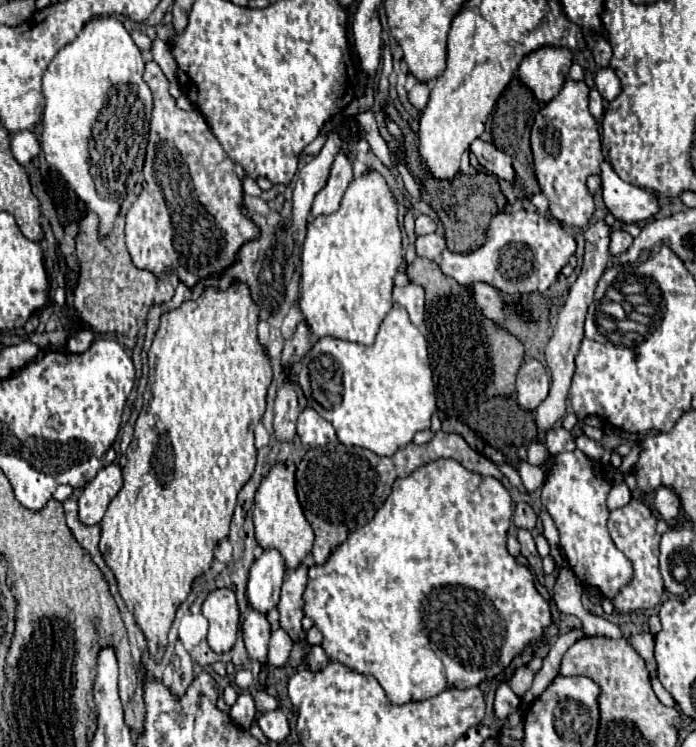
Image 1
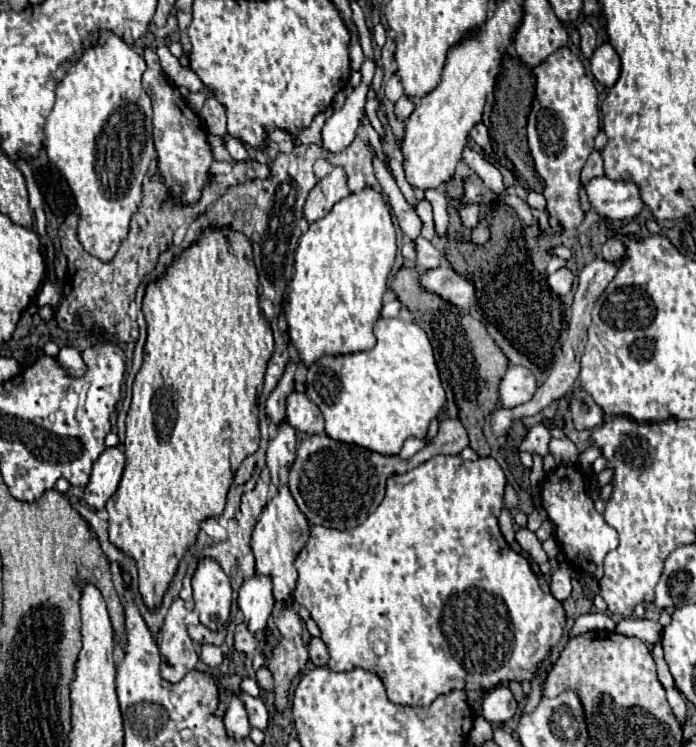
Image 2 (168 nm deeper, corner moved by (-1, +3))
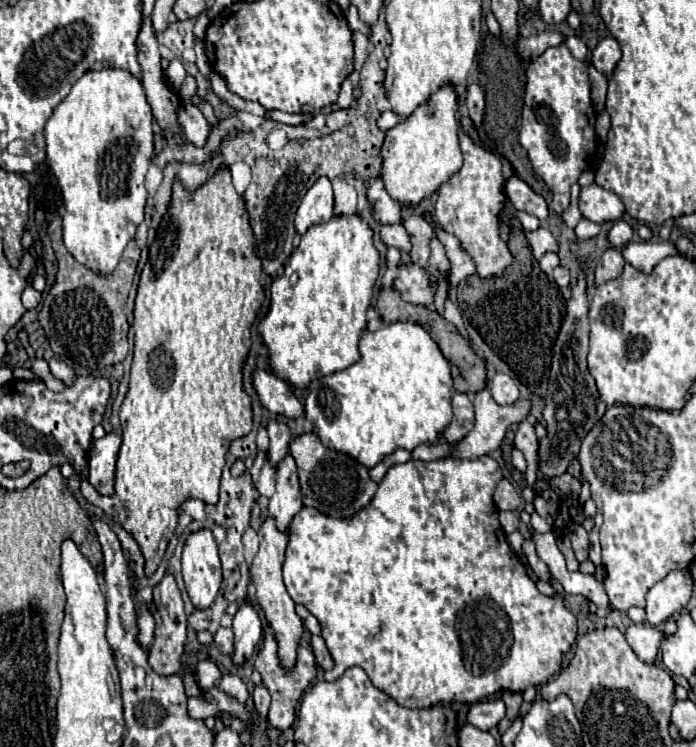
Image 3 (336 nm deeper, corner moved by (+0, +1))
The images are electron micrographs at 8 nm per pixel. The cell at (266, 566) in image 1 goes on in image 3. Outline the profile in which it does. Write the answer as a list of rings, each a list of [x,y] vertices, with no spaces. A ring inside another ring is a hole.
[[[240,605],[234,615],[234,665],[246,665],[262,635],[262,621],[252,605]]]

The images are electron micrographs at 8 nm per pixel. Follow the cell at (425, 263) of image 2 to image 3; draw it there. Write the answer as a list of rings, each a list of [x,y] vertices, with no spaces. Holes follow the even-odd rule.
[[[380,223],[376,231],[378,231],[382,243],[386,243],[388,247],[398,247],[398,249],[410,251],[410,239],[402,225],[382,225]]]

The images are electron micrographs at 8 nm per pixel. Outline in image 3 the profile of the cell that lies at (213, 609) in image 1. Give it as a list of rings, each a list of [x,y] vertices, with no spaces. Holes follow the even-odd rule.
[[[210,529],[188,535],[182,551],[182,577],[196,609],[214,603],[222,583],[222,571],[216,539]]]

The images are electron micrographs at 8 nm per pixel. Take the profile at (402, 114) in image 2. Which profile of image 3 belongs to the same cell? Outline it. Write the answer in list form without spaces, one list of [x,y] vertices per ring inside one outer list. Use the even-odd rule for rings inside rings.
[[[384,111],[384,113],[380,115],[380,119],[378,119],[378,127],[380,127],[382,131],[388,131],[388,129],[396,127],[398,121],[400,121],[400,117],[394,115],[394,111]]]

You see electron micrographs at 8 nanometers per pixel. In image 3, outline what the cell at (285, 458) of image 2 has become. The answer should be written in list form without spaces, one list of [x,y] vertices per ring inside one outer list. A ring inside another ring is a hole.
[[[292,455],[282,461],[282,467],[276,471],[276,493],[270,497],[268,513],[276,519],[276,527],[282,533],[288,533],[294,515],[302,509],[300,483],[296,475],[296,463]]]

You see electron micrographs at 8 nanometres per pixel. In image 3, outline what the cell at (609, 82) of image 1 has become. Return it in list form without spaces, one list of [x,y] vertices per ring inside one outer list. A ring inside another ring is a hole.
[[[614,37],[602,39],[597,44],[596,51],[592,51],[592,63],[596,65],[598,71],[604,74],[612,73],[620,58],[620,45]]]

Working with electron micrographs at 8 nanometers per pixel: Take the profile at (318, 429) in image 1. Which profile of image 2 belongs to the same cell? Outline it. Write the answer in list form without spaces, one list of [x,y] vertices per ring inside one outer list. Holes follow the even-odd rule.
[[[293,391],[291,397],[287,397],[287,421],[307,435],[325,433],[325,421],[319,407],[307,395],[297,391]]]

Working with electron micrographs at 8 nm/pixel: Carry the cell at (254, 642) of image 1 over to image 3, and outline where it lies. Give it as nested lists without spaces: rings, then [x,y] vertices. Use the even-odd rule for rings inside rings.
[[[220,627],[214,635],[214,645],[220,649],[220,653],[230,655],[234,653],[234,633],[230,627]]]

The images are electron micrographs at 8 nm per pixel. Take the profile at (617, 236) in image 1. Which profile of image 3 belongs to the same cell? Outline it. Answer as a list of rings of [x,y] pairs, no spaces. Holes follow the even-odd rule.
[[[610,247],[610,249],[602,255],[602,259],[598,261],[598,265],[596,265],[596,269],[594,269],[594,281],[596,281],[596,285],[604,285],[604,283],[616,279],[618,275],[622,275],[624,263],[626,263],[626,261],[624,261],[624,257],[622,257],[622,251]]]

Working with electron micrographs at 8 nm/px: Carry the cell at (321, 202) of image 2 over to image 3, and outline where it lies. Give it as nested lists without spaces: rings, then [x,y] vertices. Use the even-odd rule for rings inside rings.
[[[328,177],[318,179],[308,193],[304,195],[296,219],[294,219],[294,229],[304,235],[312,225],[328,223],[334,217],[334,195],[332,195],[332,185]]]

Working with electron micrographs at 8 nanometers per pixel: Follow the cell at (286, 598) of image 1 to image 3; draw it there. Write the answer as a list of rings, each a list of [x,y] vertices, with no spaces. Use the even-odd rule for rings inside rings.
[[[270,635],[270,637],[264,637],[262,641],[262,647],[256,655],[256,661],[254,661],[254,667],[260,671],[262,675],[262,685],[270,691],[270,697],[272,697],[272,703],[270,703],[270,713],[268,713],[268,723],[276,729],[290,729],[294,719],[296,719],[296,703],[300,699],[300,695],[306,691],[306,687],[312,683],[312,679],[316,677],[316,659],[314,659],[314,653],[312,651],[298,651],[298,661],[296,661],[296,667],[294,671],[286,673],[282,671],[280,663],[278,663],[278,645],[276,645],[276,639]]]

